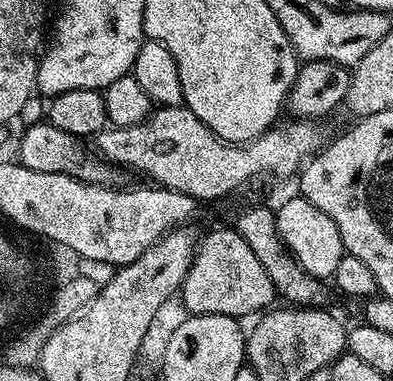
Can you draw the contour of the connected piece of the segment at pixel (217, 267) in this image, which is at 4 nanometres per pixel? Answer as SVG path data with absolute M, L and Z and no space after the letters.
M233 226L217 228L200 237L191 270L187 270L187 278L181 283L179 293L189 314L223 314L238 318L246 318L252 312L264 313L274 303L272 300L276 296L277 291L271 278L267 278L267 270L263 270L263 262L255 258L251 246L243 242Z

